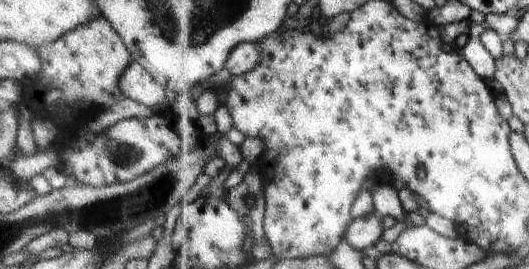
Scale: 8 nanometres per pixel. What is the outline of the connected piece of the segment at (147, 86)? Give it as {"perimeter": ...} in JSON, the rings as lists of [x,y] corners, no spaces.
{"perimeter":[[[133,61],[119,79],[119,91],[125,97],[151,108],[163,107],[170,96],[138,62]]]}

